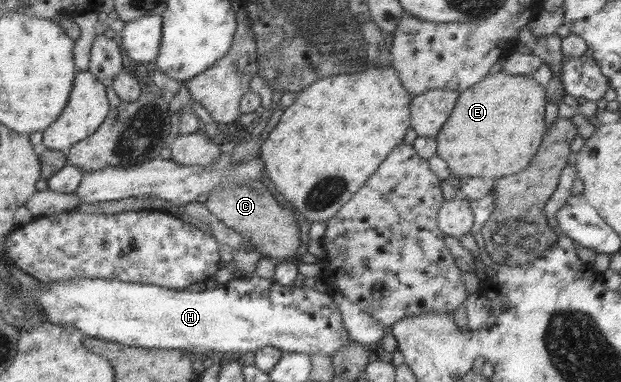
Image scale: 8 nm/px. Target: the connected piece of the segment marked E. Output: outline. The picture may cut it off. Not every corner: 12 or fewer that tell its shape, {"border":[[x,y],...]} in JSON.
{"border":[[504,70],[463,90],[436,136],[452,176],[524,170],[546,86]]}

